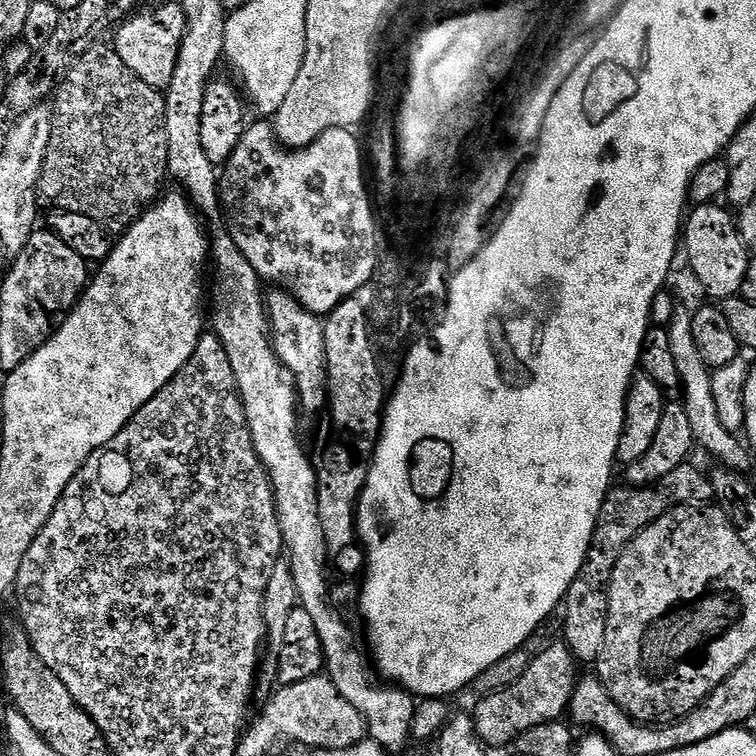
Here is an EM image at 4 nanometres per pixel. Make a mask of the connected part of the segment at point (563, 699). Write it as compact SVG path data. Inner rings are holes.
M567 643L544 648L528 664L528 669L501 692L492 692L474 711L476 734L489 749L511 745L517 736L543 723L559 721L569 711L572 692L578 683L577 661Z

